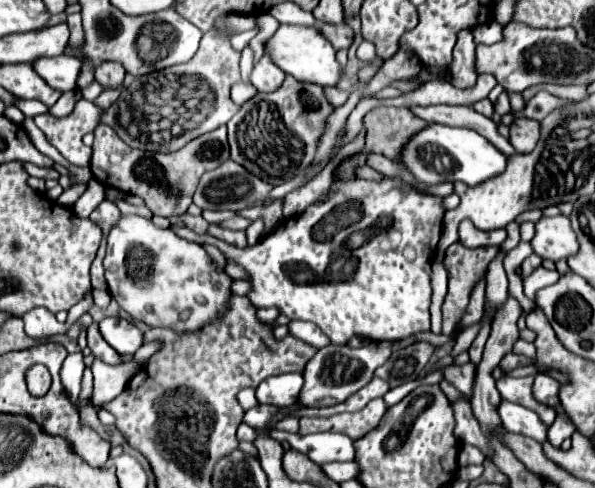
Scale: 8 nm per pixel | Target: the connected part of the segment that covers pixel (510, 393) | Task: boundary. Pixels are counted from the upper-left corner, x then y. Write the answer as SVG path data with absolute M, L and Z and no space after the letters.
M502 373L502 377L496 381L496 389L504 401L524 405L524 407L536 411L542 417L542 421L548 421L548 425L552 425L556 411L548 405L538 403L532 397L532 383L534 383L534 377L510 377L508 373Z

